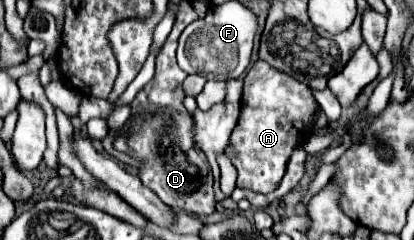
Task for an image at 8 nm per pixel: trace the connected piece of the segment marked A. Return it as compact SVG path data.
M257 60L245 76L241 116L231 134L231 142L237 152L233 160L239 172L237 186L261 194L273 192L285 174L291 150L297 144L303 144L303 140L311 134L307 126L315 110L317 102L307 84L277 72L263 60Z

